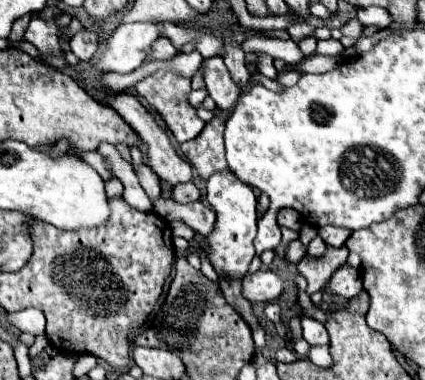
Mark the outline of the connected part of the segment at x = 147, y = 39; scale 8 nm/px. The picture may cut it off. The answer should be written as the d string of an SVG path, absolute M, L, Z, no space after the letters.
M153 22L119 26L109 38L99 68L103 72L133 72L151 54L151 46L159 36L161 30Z

